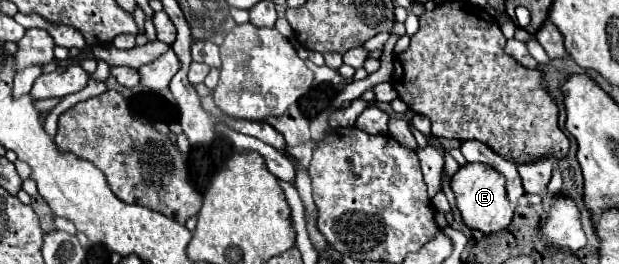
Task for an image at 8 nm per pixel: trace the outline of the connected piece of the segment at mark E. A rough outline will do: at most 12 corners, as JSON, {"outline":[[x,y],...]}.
{"outline":[[465,163],[451,177],[463,223],[507,229],[513,209],[503,175]]}

